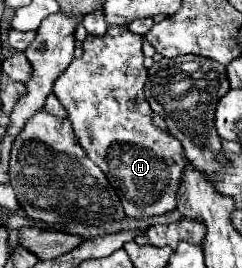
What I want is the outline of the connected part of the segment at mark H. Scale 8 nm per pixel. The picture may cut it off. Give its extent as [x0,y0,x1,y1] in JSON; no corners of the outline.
[53,26,187,218]

